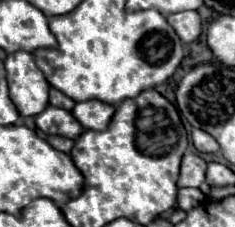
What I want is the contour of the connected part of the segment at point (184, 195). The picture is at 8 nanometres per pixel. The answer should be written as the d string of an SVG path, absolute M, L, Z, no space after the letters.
M180 189L180 191L178 191L178 201L176 201L176 203L178 203L180 209L190 211L192 207L200 205L204 199L206 199L206 197L202 195L200 189Z

